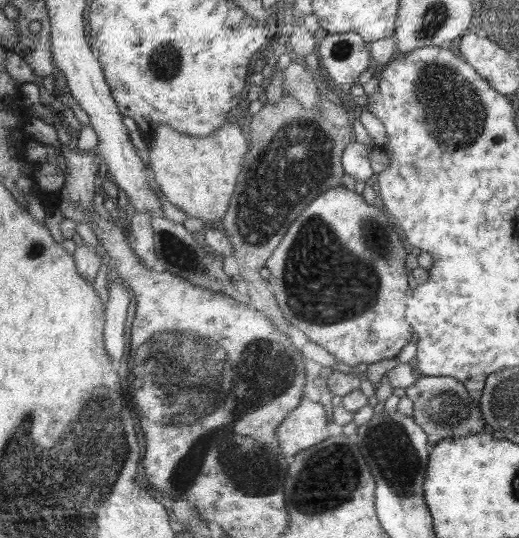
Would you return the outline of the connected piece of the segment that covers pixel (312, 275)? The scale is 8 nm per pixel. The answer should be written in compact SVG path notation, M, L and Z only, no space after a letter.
M342 184L310 201L303 211L289 225L265 263L270 272L268 286L284 319L330 353L337 363L353 369L359 363L370 364L394 358L410 341L410 329L402 323L408 277L404 271L404 249L388 223L388 216L376 211L376 207L366 205L360 195Z

